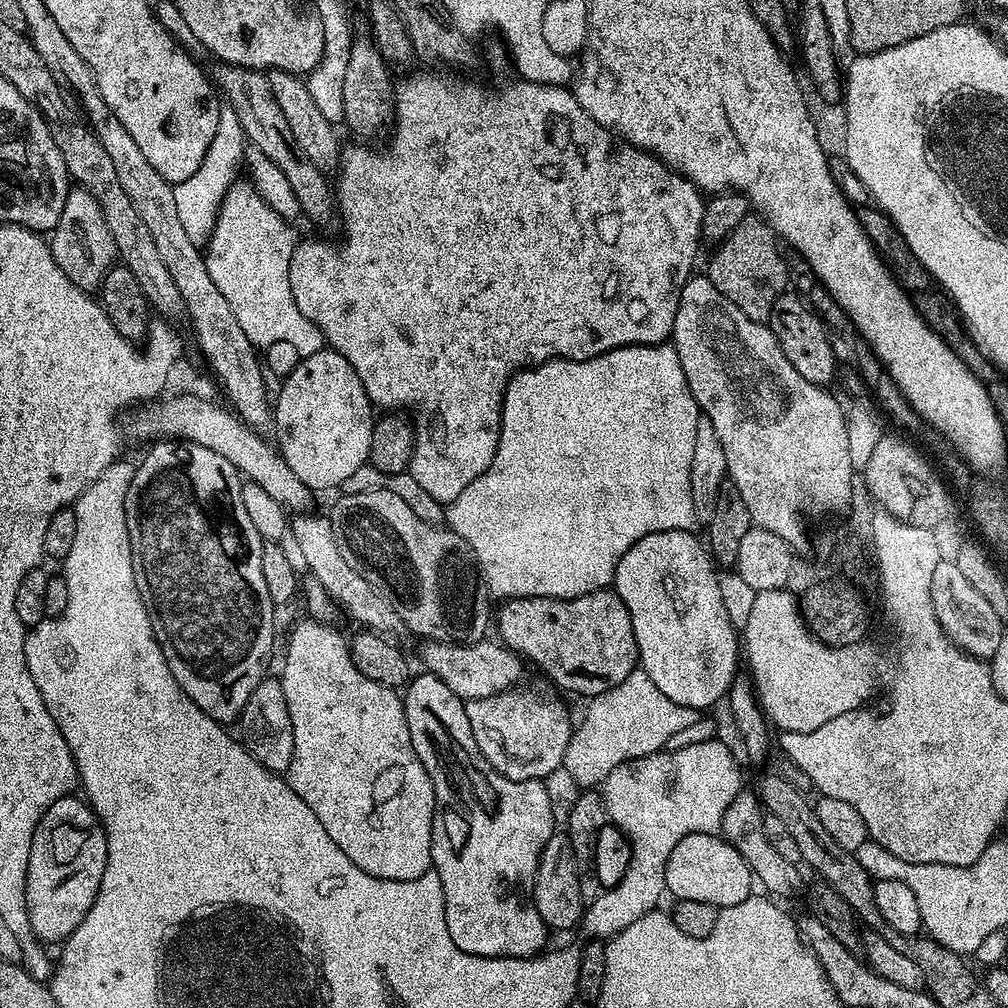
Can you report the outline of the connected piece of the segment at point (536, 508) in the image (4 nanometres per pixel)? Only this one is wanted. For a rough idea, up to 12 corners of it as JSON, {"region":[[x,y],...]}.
{"region":[[671,343],[513,372],[446,508],[501,601],[693,531]]}

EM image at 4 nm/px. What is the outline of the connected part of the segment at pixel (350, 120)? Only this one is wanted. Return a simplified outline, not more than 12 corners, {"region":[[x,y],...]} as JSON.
{"region":[[357,35],[342,85],[342,123],[371,141],[394,116],[389,65]]}

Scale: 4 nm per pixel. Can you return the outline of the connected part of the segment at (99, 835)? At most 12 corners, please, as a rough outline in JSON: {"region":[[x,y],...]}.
{"region":[[63,796],[28,851],[32,935],[78,930],[108,857],[87,800]]}

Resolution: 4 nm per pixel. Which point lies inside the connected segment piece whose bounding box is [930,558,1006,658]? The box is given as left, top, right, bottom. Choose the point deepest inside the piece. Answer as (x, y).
(965, 616)

